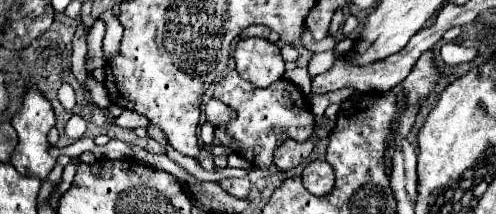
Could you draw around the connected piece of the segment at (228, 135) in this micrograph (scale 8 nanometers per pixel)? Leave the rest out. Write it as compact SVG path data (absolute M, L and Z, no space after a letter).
M236 70L228 72L214 88L214 98L224 102L228 108L236 112L236 118L216 128L214 132L214 146L226 146L238 156L246 158L252 166L258 168L270 168L274 162L276 148L284 142L284 138L294 138L296 142L304 142L310 138L314 128L314 114L308 108L308 100L300 90L296 90L296 84L290 80L278 80L276 84L268 88L256 88L254 84L248 84Z

